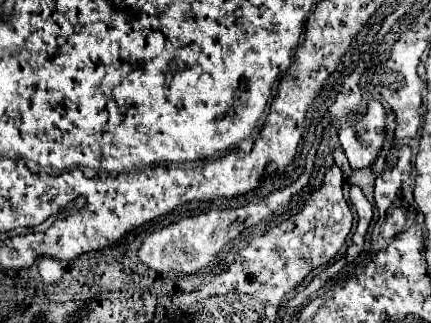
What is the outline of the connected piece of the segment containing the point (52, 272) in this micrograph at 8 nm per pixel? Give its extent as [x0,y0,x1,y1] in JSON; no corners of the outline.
[39,258,63,282]

